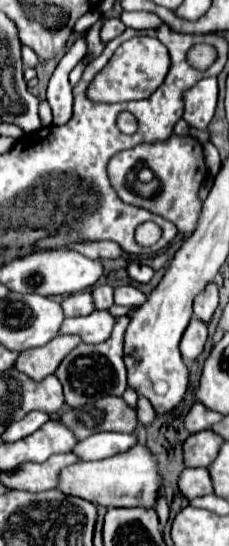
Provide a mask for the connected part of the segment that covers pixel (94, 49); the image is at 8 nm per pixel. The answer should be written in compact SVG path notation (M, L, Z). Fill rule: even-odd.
M96 22L90 30L88 30L88 54L90 54L90 60L94 60L98 54L102 54L102 50L104 50L104 44L100 44L100 36L98 36L98 32L100 32L100 24Z

